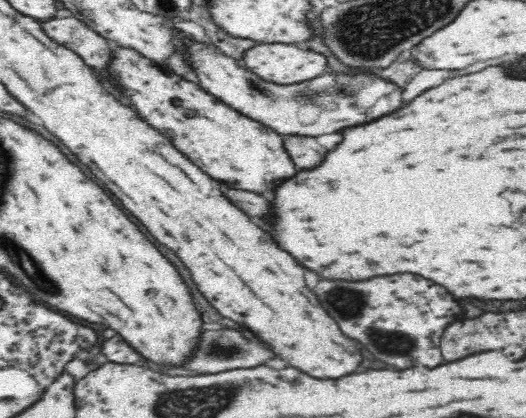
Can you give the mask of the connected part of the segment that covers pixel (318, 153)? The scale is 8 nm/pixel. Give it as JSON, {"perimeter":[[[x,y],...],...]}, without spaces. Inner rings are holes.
{"perimeter":[[[283,137],[283,141],[285,141],[285,151],[289,153],[297,169],[319,165],[327,151],[327,147],[323,147],[313,137]]]}

